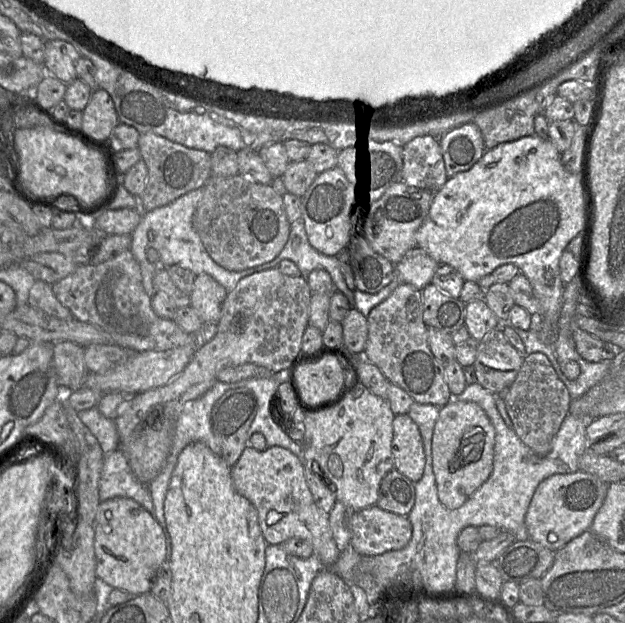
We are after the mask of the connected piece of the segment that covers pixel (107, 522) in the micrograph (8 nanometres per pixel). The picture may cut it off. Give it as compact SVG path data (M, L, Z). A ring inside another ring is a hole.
M115 497L100 502L94 521L96 577L108 586L133 595L150 592L153 579L163 567L165 537L157 520L136 501Z

